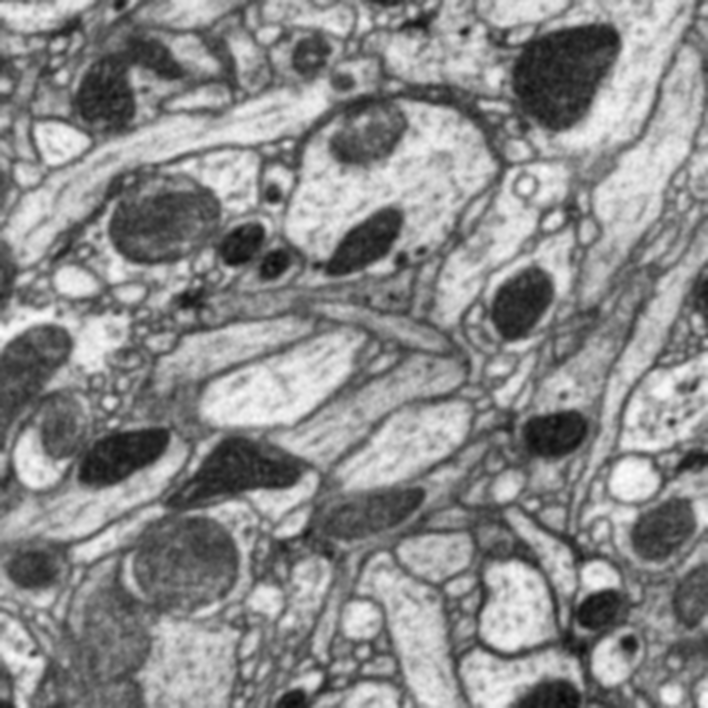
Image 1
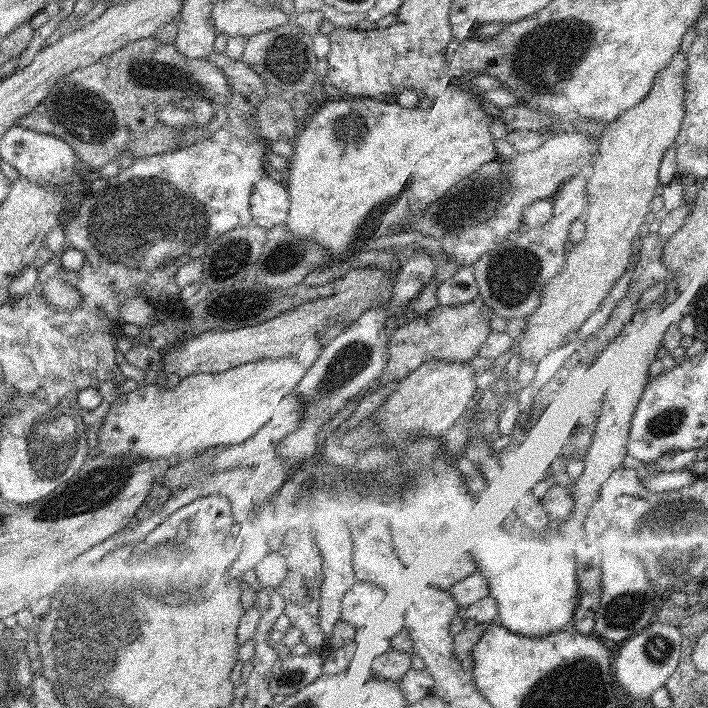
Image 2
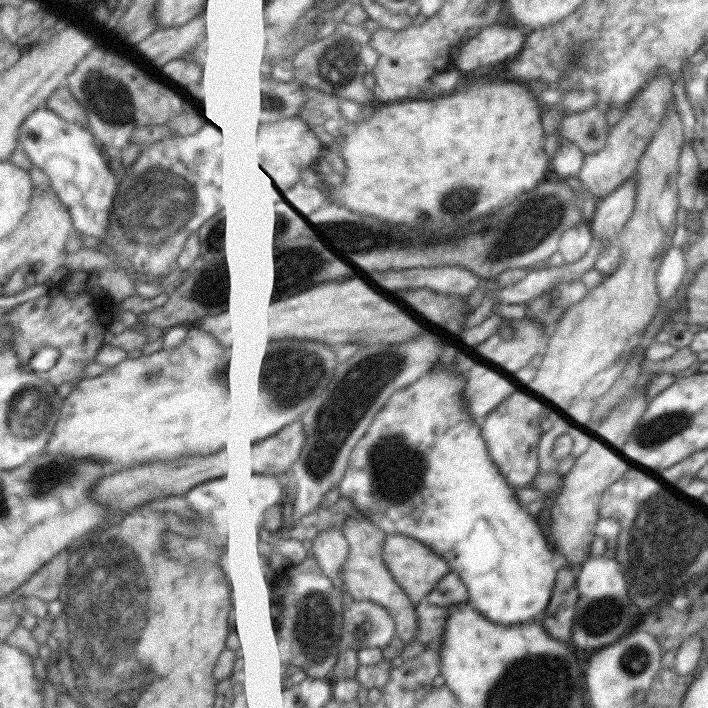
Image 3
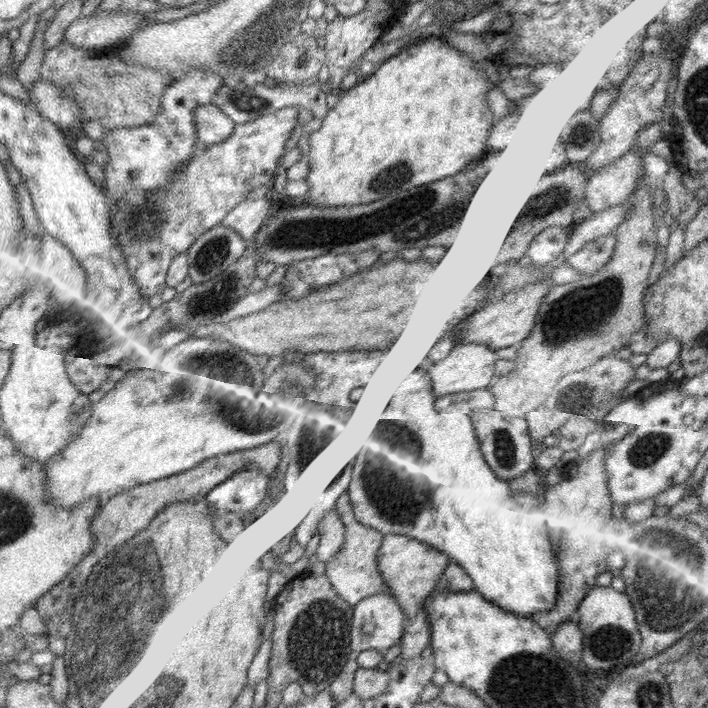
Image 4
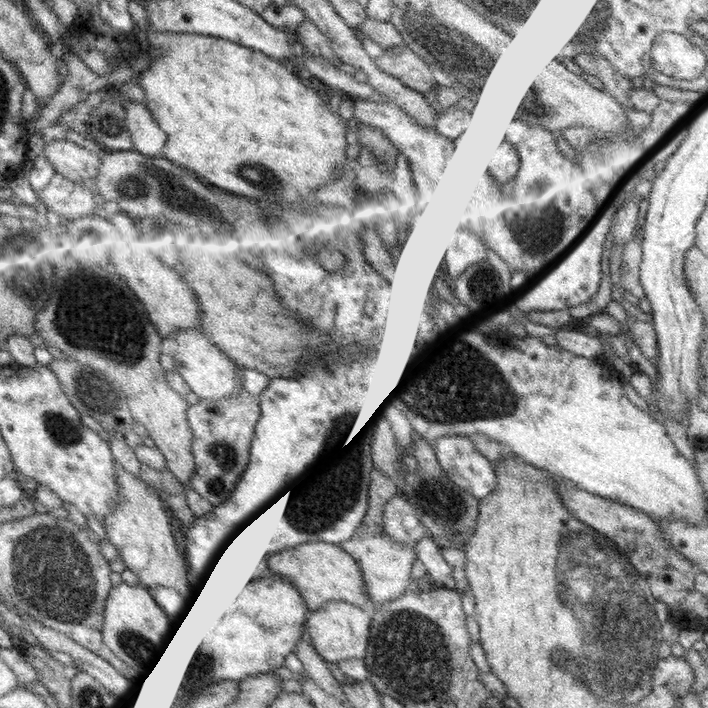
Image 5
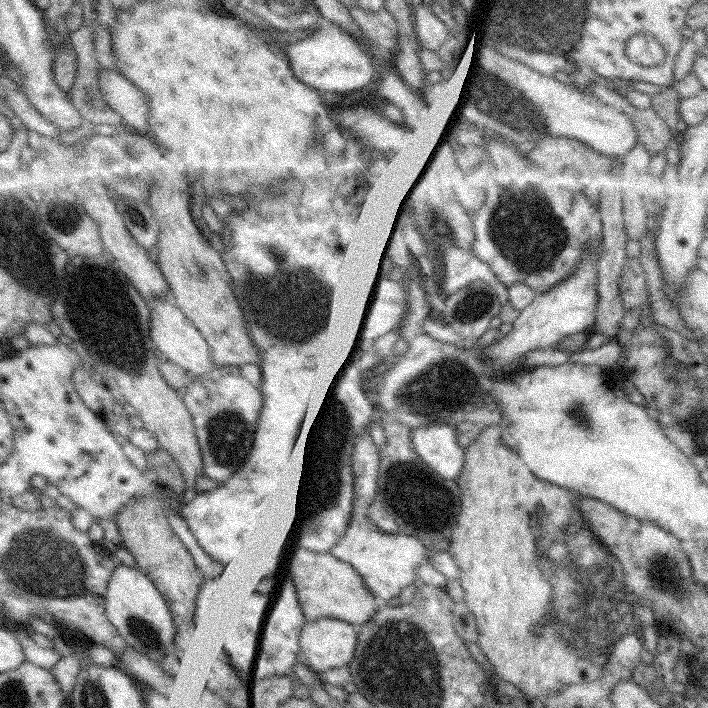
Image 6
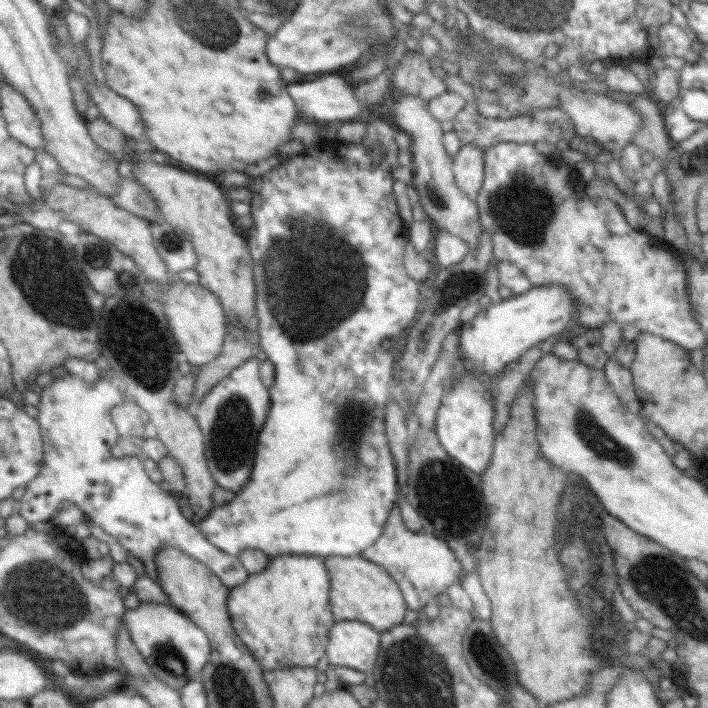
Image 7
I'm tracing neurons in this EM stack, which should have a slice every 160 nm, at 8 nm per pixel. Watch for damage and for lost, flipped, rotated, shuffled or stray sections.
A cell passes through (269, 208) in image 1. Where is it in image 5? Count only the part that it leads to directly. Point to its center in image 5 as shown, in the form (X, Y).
(461, 250)

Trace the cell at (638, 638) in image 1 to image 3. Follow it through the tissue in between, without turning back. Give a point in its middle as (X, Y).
(618, 678)

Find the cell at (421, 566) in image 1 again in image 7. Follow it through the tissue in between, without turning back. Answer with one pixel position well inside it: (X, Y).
(358, 590)

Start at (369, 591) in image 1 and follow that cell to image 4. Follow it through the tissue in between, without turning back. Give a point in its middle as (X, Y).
(352, 570)

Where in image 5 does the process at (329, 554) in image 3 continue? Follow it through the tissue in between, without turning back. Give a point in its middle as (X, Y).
(402, 524)

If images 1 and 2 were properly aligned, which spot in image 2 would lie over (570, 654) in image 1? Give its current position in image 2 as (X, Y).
(602, 648)

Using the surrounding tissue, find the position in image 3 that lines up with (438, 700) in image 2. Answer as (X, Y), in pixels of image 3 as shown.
(423, 702)

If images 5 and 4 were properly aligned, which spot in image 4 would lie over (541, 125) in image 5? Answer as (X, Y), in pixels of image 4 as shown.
(181, 91)

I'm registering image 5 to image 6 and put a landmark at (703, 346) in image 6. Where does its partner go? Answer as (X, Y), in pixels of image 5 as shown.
(700, 339)

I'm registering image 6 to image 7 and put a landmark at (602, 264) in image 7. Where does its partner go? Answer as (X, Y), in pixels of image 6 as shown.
(599, 278)

